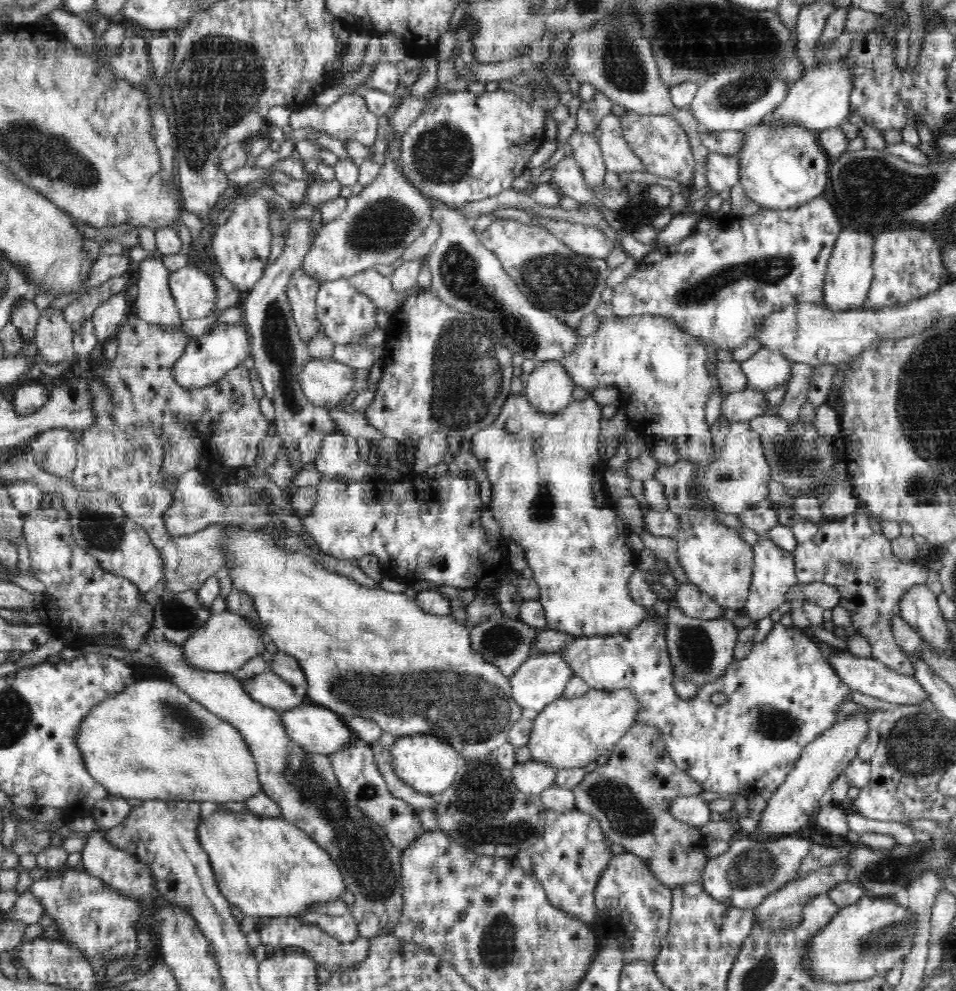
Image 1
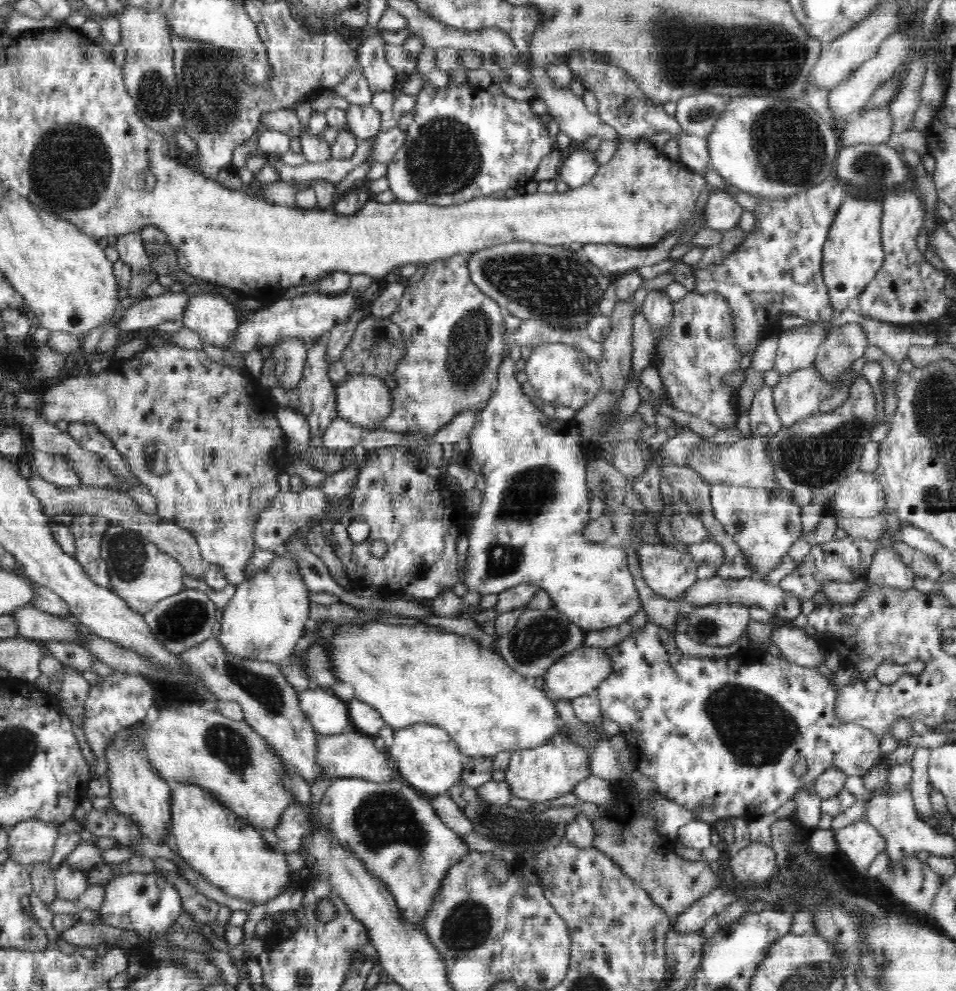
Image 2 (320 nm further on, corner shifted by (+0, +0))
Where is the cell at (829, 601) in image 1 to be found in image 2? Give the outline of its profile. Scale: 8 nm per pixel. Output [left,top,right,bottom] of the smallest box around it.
[681,575,801,624]

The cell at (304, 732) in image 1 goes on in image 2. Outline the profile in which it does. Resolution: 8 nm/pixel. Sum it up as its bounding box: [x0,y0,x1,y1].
[316,730,395,782]

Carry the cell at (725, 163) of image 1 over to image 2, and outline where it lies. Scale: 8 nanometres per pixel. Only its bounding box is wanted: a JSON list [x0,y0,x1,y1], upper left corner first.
[674,133,711,176]

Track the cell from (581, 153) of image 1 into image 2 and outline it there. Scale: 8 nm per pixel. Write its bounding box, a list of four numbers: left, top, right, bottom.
[531,67,618,141]

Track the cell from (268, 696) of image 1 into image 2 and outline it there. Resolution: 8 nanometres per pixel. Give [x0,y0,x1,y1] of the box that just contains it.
[298,686,356,734]

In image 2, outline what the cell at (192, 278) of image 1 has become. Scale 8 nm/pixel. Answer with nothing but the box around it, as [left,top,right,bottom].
[182,293,240,349]

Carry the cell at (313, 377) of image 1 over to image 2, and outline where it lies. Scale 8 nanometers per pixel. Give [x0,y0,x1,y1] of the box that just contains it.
[336,374,392,431]

